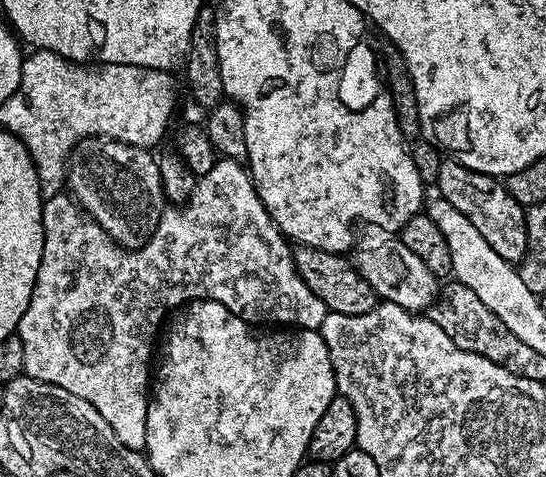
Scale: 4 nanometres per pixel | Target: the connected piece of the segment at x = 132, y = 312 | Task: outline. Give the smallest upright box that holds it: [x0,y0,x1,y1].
[17,158,328,452]

